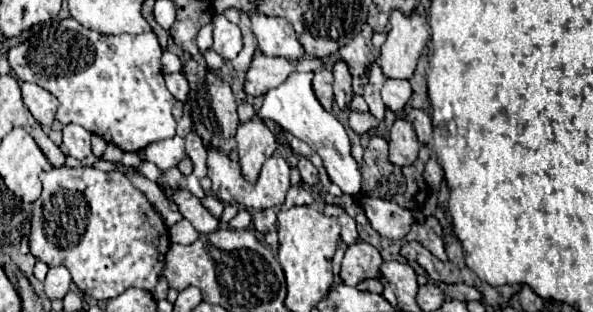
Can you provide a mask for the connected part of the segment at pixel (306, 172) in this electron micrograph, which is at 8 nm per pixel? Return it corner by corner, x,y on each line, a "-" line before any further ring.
299,158
299,164
297,164
297,168
299,168
299,172
301,172
301,180
305,182
305,184
309,184
309,186
313,186
313,184
317,184
319,182
319,178
317,178
317,168
307,160
307,158

